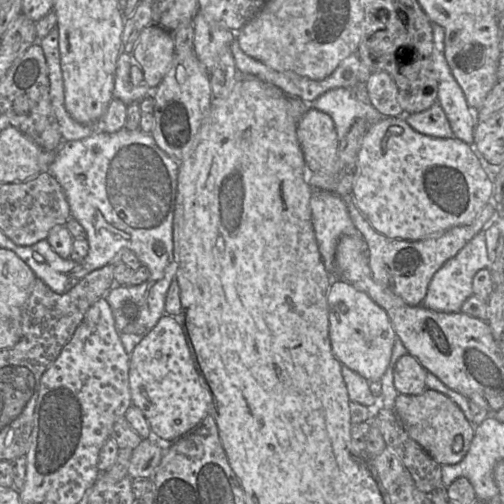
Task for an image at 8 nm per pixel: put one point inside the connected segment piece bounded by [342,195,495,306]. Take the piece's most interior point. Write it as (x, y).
(406, 267)

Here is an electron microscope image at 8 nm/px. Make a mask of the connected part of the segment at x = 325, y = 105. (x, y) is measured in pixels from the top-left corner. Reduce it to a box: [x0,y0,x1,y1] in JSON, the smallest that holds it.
[309,88,384,140]

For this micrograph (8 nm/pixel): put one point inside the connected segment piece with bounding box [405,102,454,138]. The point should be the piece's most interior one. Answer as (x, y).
(432, 122)

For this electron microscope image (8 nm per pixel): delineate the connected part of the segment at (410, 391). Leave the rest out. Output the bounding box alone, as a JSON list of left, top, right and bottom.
[394,354,427,395]

